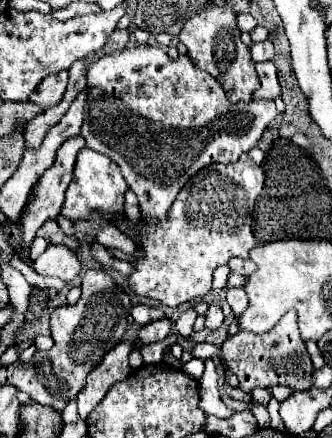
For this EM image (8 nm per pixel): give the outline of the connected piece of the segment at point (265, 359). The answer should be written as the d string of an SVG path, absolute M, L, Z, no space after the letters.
M288 311L270 331L252 333L240 331L236 335L228 335L220 347L220 353L228 365L228 369L238 377L240 389L244 393L252 393L254 389L272 389L276 385L286 385L292 391L308 391L314 381L314 365L306 351L306 345L298 333L296 311Z

